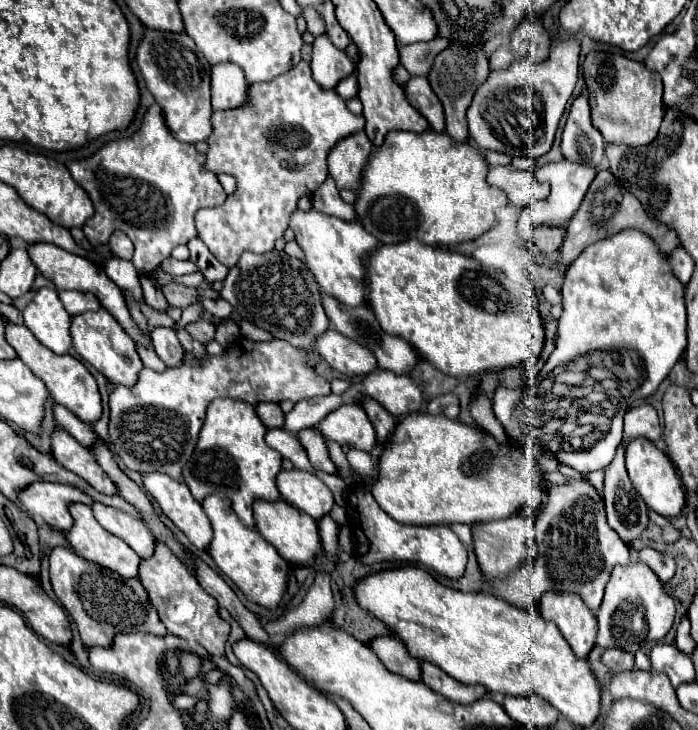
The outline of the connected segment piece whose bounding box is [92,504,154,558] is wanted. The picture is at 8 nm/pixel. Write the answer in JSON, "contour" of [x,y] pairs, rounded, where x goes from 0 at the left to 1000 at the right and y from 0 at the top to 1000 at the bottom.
{"contour":[[[132,690],[132,699],[143,721],[175,737],[201,764],[221,759],[221,734],[203,715],[175,699],[163,699],[149,690]]]}

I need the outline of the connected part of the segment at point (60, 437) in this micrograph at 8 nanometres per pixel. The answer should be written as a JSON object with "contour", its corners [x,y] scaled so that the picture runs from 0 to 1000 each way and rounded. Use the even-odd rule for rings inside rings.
{"contour":[[[89,586],[77,589],[72,597],[72,611],[74,611],[74,625],[80,627],[80,633],[86,633],[92,641],[97,641],[100,647],[120,655],[135,671],[155,677],[155,679],[166,677],[163,663],[146,647],[146,641],[140,638],[140,633],[132,625],[132,619],[126,614],[120,614],[117,608],[112,608],[95,589],[89,589]]]}

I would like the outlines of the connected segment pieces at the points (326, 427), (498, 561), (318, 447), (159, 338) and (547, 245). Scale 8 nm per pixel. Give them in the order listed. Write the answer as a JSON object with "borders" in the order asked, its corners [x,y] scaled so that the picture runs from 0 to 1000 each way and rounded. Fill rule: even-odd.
{"borders":[[[[490,553],[458,575],[456,586],[467,600],[484,605],[487,611],[533,616],[539,608],[539,592],[516,553]]],[[[736,704],[736,707],[722,710],[722,712],[711,712],[711,715],[679,718],[676,734],[679,734],[679,756],[685,762],[685,773],[688,773],[688,781],[693,789],[722,792],[734,781],[739,781],[748,767],[768,759],[768,751],[754,740],[751,710],[745,704]]],[[[433,589],[433,592],[427,592],[427,603],[438,614],[444,636],[447,636],[450,644],[481,649],[481,638],[479,638],[479,633],[470,625],[470,614],[464,608],[464,600],[453,589]]],[[[221,449],[218,458],[215,458],[215,463],[218,463],[218,474],[221,474],[223,485],[229,488],[229,493],[238,501],[255,501],[255,499],[261,499],[264,477],[255,468],[255,460],[252,460],[249,449]]],[[[805,310],[802,315],[785,315],[785,312],[774,312],[771,318],[765,318],[765,326],[762,332],[771,337],[771,342],[777,348],[788,348],[788,345],[797,345],[805,334],[805,326],[808,326],[808,318],[811,318],[811,310]]]]}

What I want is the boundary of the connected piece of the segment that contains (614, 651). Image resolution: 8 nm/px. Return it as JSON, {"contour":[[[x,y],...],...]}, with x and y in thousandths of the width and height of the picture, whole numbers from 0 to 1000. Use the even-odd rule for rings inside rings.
{"contour":[[[874,888],[862,896],[862,910],[877,921],[894,921],[908,915],[908,896],[903,893],[885,893],[885,888]]]}

